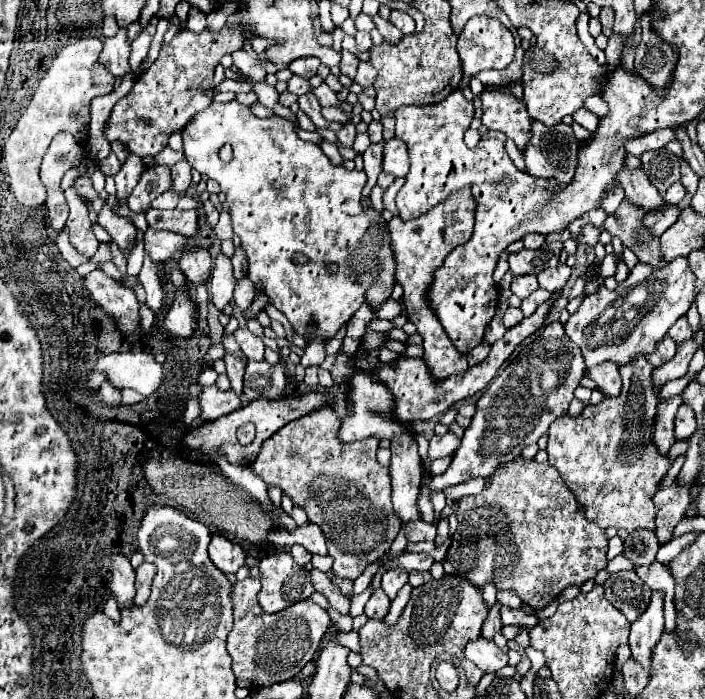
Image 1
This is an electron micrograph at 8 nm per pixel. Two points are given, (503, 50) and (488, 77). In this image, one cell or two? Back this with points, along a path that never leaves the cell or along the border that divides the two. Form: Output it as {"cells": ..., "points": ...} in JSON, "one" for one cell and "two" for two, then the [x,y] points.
{"cells":"two","points":[[475,76],[481,71],[501,71],[501,69],[512,63],[516,45],[514,35],[507,27]]}

